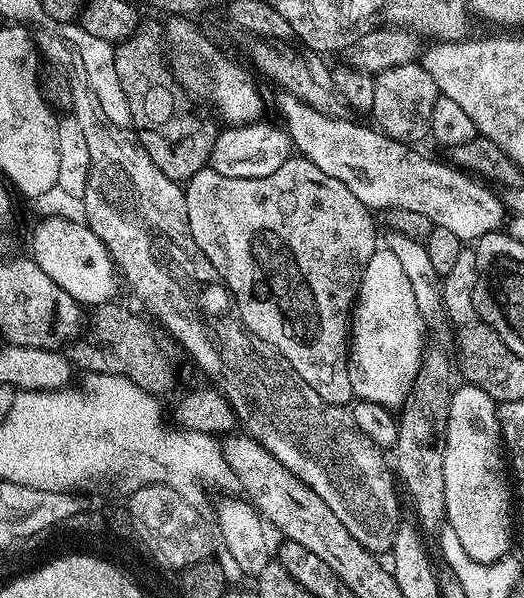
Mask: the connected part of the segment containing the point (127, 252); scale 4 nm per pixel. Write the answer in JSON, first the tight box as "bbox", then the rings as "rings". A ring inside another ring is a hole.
{"bbox":[32,28,399,554],"rings":[[[35,28],[32,36],[41,60],[55,65],[64,71],[64,75],[68,75],[68,83],[72,87],[72,107],[69,112],[74,116],[76,129],[78,124],[82,132],[86,157],[90,160],[90,170],[85,170],[84,184],[80,189],[83,193],[82,209],[86,212],[84,221],[110,252],[121,280],[130,284],[131,291],[142,300],[143,307],[215,381],[211,382],[228,399],[239,422],[245,425],[246,421],[245,432],[259,441],[290,474],[316,491],[316,495],[328,503],[328,511],[332,511],[348,535],[352,535],[352,539],[359,541],[370,554],[385,554],[399,520],[398,495],[394,491],[396,477],[388,464],[387,454],[377,449],[372,439],[368,439],[368,435],[356,427],[356,419],[347,406],[333,405],[320,399],[320,395],[316,395],[316,391],[312,391],[312,387],[300,379],[298,372],[287,363],[284,355],[280,355],[278,349],[248,332],[222,276],[216,267],[212,267],[212,263],[208,263],[200,247],[196,247],[196,239],[192,239],[183,186],[168,179],[168,175],[164,175],[164,171],[160,171],[160,167],[148,159],[148,151],[144,151],[129,128],[112,125],[103,117],[100,103],[92,91],[92,83],[88,83],[84,58],[80,56],[80,51],[76,51],[76,47],[72,47],[72,43],[68,43],[68,39],[60,39],[53,29]]]}

